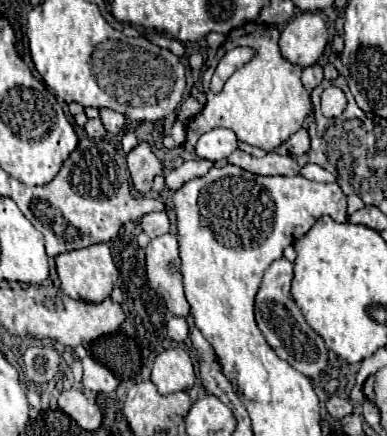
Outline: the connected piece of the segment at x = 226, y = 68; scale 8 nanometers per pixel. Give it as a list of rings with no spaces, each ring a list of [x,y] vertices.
[[[236,50],[234,52],[226,52],[226,56],[218,62],[218,68],[216,68],[214,76],[212,76],[212,82],[210,82],[210,90],[212,92],[220,92],[220,88],[224,86],[224,80],[228,80],[228,76],[232,76],[232,72],[236,70],[238,62],[242,66],[246,60],[236,56]]]

